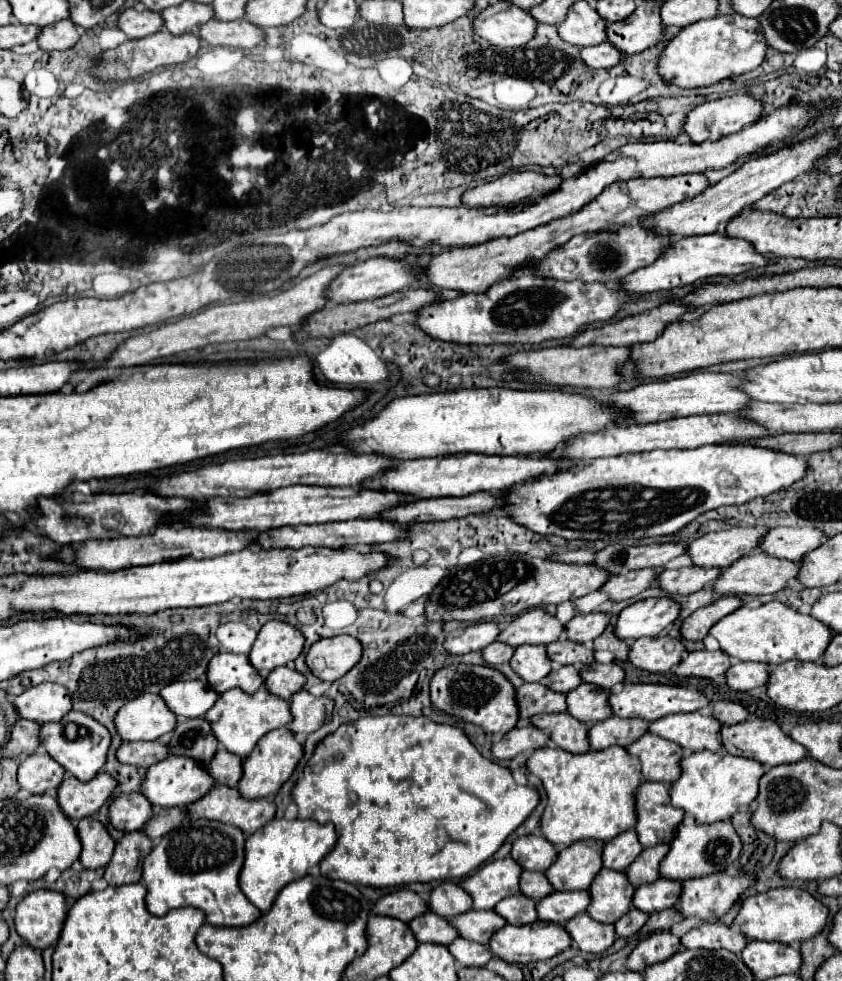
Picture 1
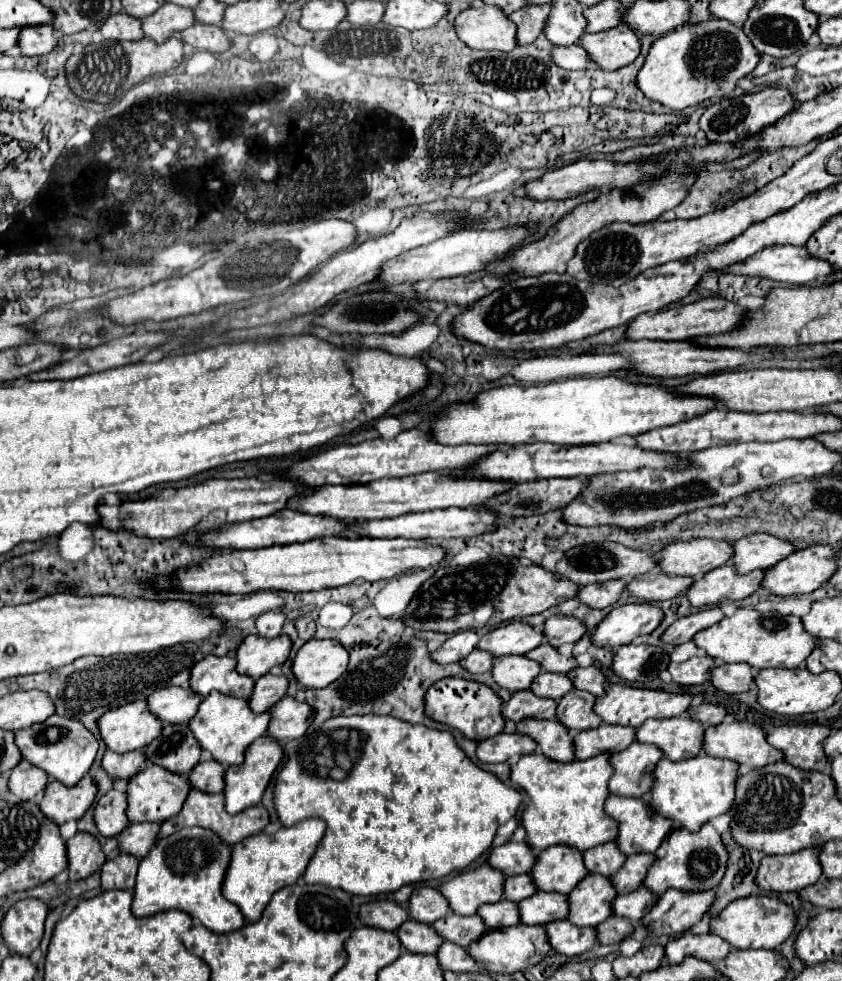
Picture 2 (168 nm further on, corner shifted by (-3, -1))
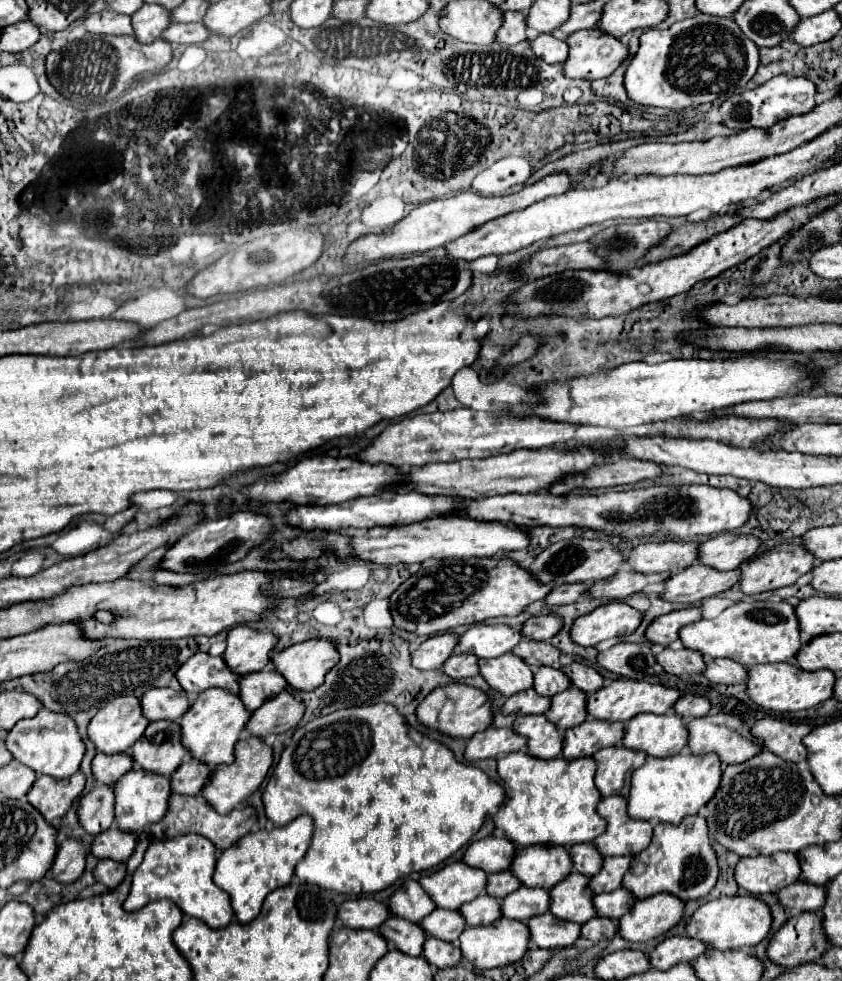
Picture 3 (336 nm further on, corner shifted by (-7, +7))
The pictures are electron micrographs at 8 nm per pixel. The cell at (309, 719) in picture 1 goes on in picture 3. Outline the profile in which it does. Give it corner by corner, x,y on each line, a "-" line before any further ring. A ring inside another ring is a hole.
285,690
275,698
267,700
261,708
257,708
245,728
257,738
265,738
269,734
283,734
299,724
303,712
305,706

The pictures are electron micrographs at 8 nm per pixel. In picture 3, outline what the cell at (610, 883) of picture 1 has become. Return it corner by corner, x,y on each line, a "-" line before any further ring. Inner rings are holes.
571,872
565,880
549,888
549,912
559,916
561,920
585,924
591,918
575,918
575,916
593,916
595,910
591,904
591,890
587,888
589,878
581,876
579,872

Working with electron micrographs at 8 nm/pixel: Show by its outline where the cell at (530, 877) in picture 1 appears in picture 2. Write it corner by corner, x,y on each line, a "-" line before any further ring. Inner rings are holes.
529,874
511,876
505,880
505,898
511,902
521,902
537,892
537,886
533,884
533,878

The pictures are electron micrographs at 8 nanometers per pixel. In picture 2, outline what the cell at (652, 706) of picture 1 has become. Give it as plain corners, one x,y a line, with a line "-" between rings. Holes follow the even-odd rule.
613,684
603,696
597,698
593,710
601,716
607,724
621,724
621,726
633,726
639,728
649,718
673,718
687,712
691,706
693,696
691,694
669,694
663,690
645,690
645,688
631,688
623,684

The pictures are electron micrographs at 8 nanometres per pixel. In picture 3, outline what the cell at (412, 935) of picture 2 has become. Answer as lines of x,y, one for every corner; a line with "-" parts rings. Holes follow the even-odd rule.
389,916
389,920
385,920
385,924
377,928
377,932
387,942
391,942
399,952
405,952
409,956
421,956
423,942
427,938
425,932
419,928
419,924
413,924
397,916

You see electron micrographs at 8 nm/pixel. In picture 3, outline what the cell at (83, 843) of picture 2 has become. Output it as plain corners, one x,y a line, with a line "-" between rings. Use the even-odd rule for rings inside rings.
67,838
57,848
57,854
55,854
55,860
53,860
53,866
51,866
53,878
61,884
75,882
83,874
85,856
87,856
87,852
83,850
83,846
77,840

